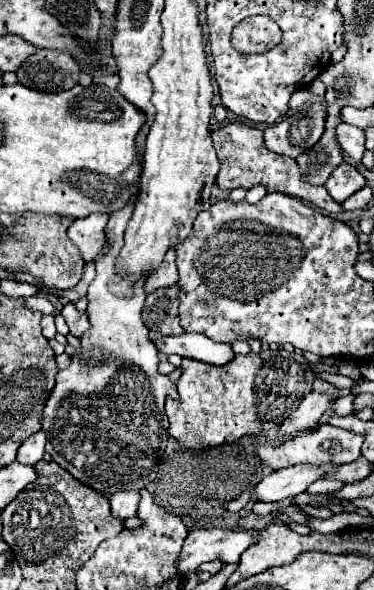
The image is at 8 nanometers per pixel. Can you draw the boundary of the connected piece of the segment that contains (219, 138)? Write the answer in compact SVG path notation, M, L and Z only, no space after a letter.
M227 123L227 125L219 127L217 131L213 131L213 143L217 149L219 163L221 163L221 169L217 175L219 189L233 191L237 187L251 189L255 185L265 185L267 191L277 191L277 193L285 193L291 197L299 197L299 199L309 201L311 205L323 209L329 215L337 215L343 211L341 205L329 197L325 187L313 187L301 179L299 165L295 163L295 159L275 155L273 151L269 151L263 145L263 131L261 129L255 129L255 127L249 127L243 123Z

